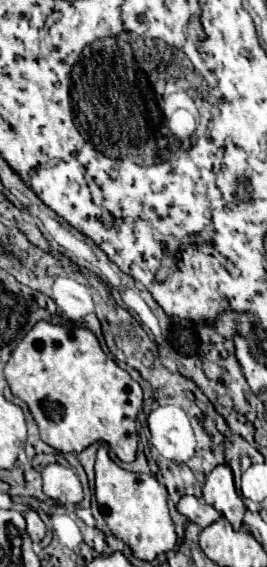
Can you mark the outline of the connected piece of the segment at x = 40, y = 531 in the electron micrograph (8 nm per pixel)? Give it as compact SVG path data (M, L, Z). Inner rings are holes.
M28 510L28 512L24 514L24 518L26 518L26 524L28 524L28 534L32 536L34 542L40 542L40 540L44 538L44 534L46 534L44 522L42 522L40 516L36 514L36 510Z

